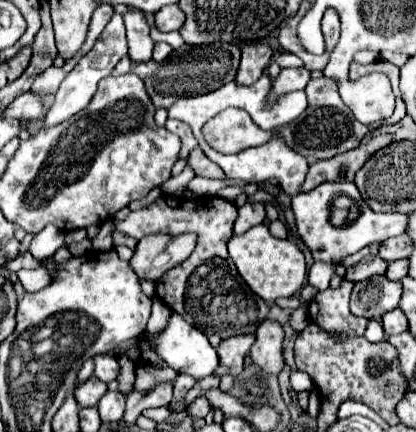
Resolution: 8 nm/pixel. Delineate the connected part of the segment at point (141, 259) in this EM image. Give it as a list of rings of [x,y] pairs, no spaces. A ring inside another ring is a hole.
[[[151,234],[139,240],[129,266],[141,280],[157,282],[169,268],[181,264],[193,252],[193,248],[195,248],[193,234],[181,236]]]

